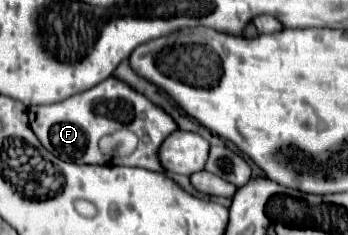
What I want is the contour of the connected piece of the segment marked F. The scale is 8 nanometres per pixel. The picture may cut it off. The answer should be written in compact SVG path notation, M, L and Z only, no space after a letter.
M108 77L106 81L98 83L96 87L84 91L84 93L78 93L78 95L72 95L60 103L54 103L54 105L40 105L40 107L34 107L32 109L32 119L30 119L30 127L32 131L36 133L38 141L42 143L42 147L46 147L52 155L56 155L58 159L62 161L72 161L72 163L86 163L86 165L113 165L120 166L120 154L104 154L99 145L99 141L102 137L111 135L122 127L130 129L132 133L136 133L140 137L140 143L138 143L138 149L130 155L130 157L124 157L124 165L128 167L142 167L142 169L150 169L150 171L164 171L164 167L160 165L160 159L158 159L158 149L162 145L162 141L178 129L176 121L164 111L160 109L158 105L154 105L150 99L146 99L142 93L134 91L130 85L126 85L124 81L116 79L116 77Z

